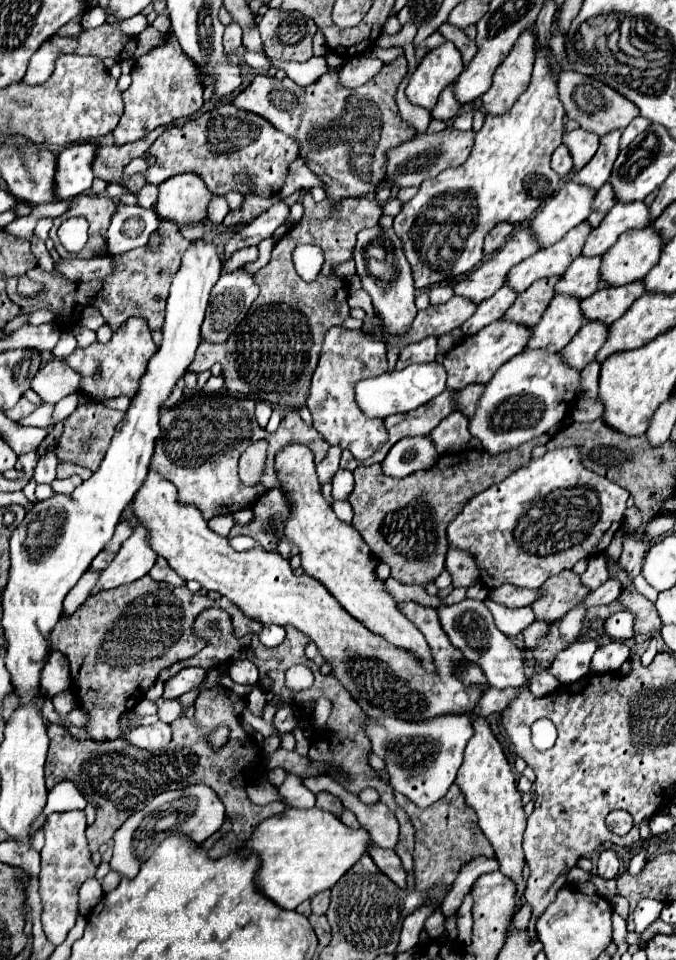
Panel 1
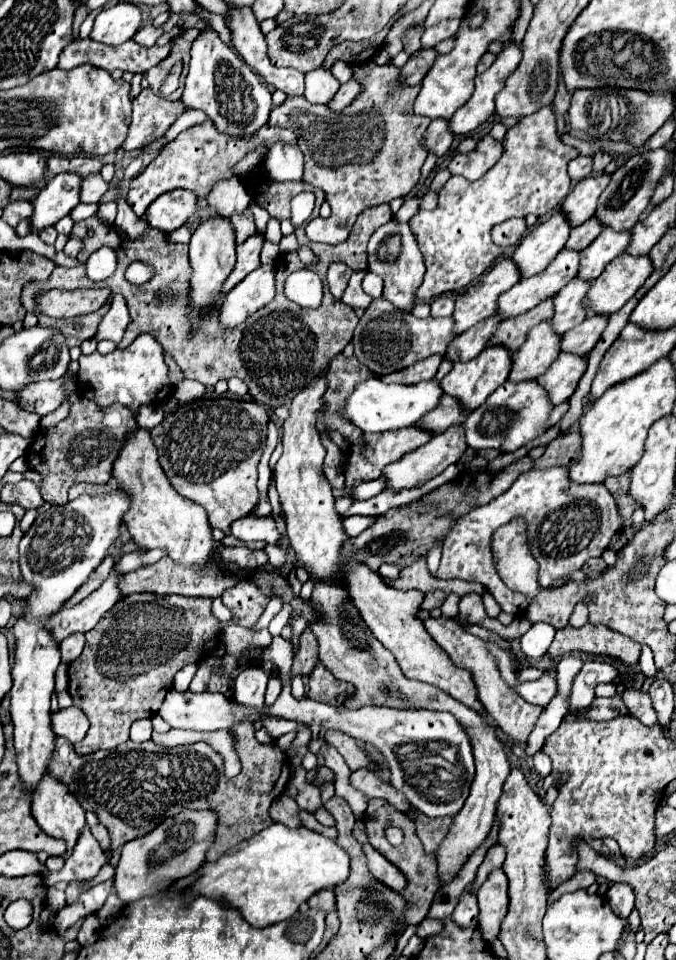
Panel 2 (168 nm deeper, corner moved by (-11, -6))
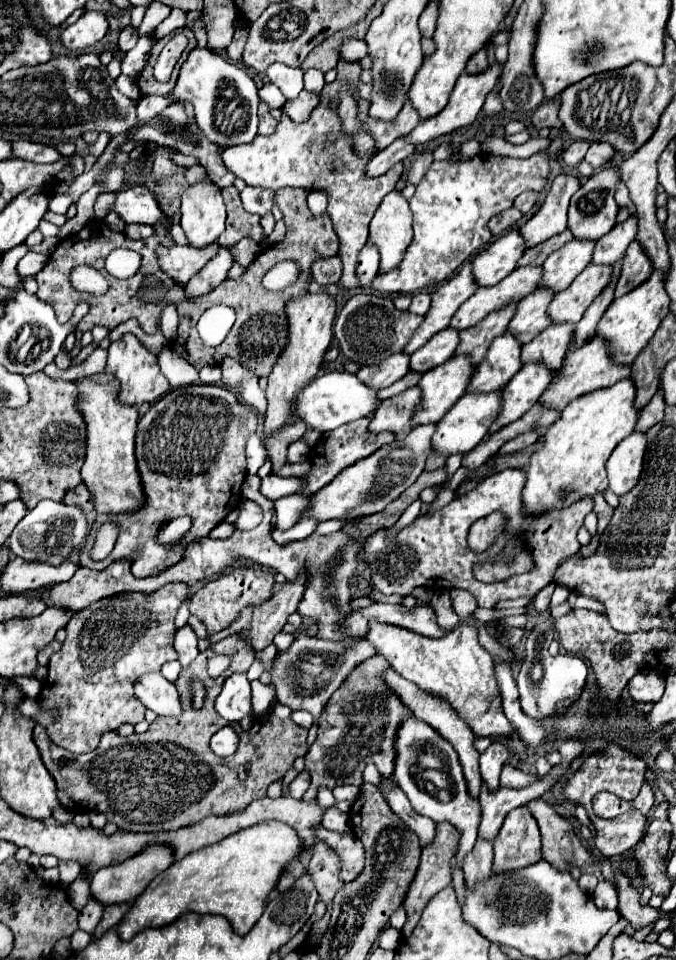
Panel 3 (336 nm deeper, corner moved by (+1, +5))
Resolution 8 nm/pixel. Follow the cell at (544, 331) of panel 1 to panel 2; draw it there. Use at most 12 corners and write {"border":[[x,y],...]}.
{"border":[[547,320],[513,352],[509,380],[545,374],[561,354]]}

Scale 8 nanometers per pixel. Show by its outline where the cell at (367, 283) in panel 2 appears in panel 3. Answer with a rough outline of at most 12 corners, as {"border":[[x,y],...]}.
{"border":[[367,241],[357,259],[361,287],[371,285],[379,253]]}

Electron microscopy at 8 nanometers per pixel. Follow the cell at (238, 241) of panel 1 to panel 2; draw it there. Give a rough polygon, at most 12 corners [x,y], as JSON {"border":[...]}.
{"border":[[255,232],[237,244],[237,264],[225,280],[229,292],[249,272],[261,266],[259,252],[265,234]]}

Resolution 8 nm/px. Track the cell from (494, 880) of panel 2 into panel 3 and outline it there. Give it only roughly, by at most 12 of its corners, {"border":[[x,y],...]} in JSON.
{"border":[[477,839],[463,861],[467,885],[489,877],[493,843]]}

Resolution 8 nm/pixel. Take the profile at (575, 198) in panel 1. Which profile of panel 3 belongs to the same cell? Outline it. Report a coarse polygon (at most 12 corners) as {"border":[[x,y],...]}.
{"border":[[511,229],[471,261],[479,287],[515,269],[525,243]]}

